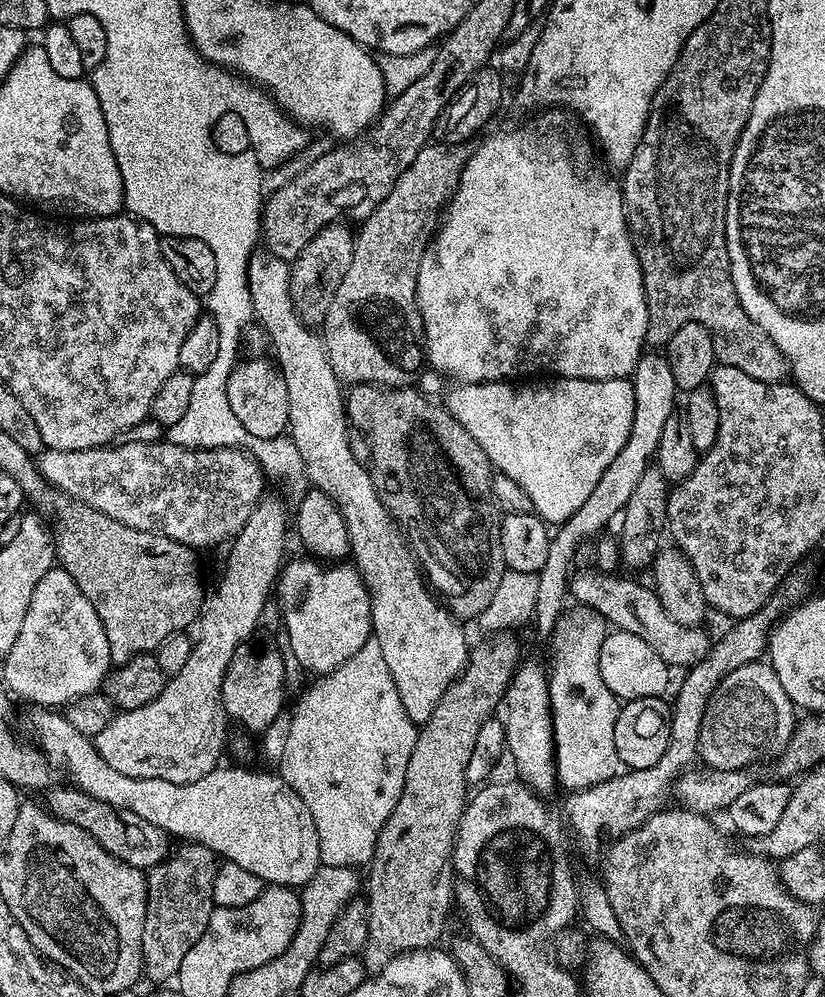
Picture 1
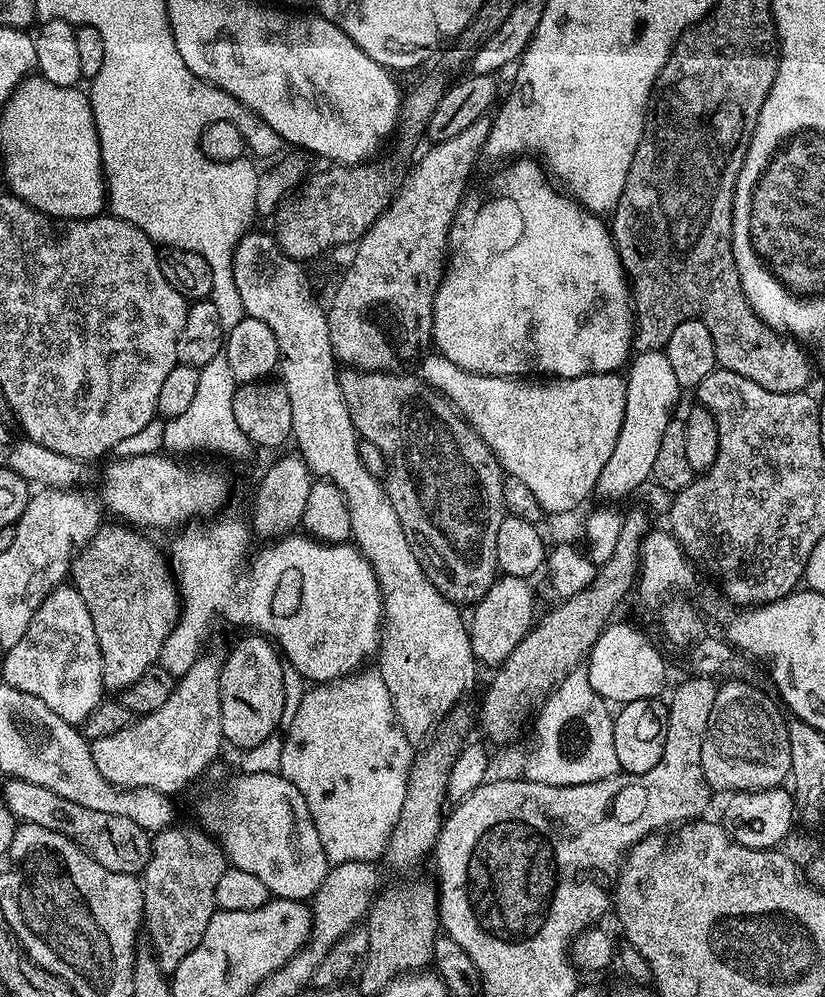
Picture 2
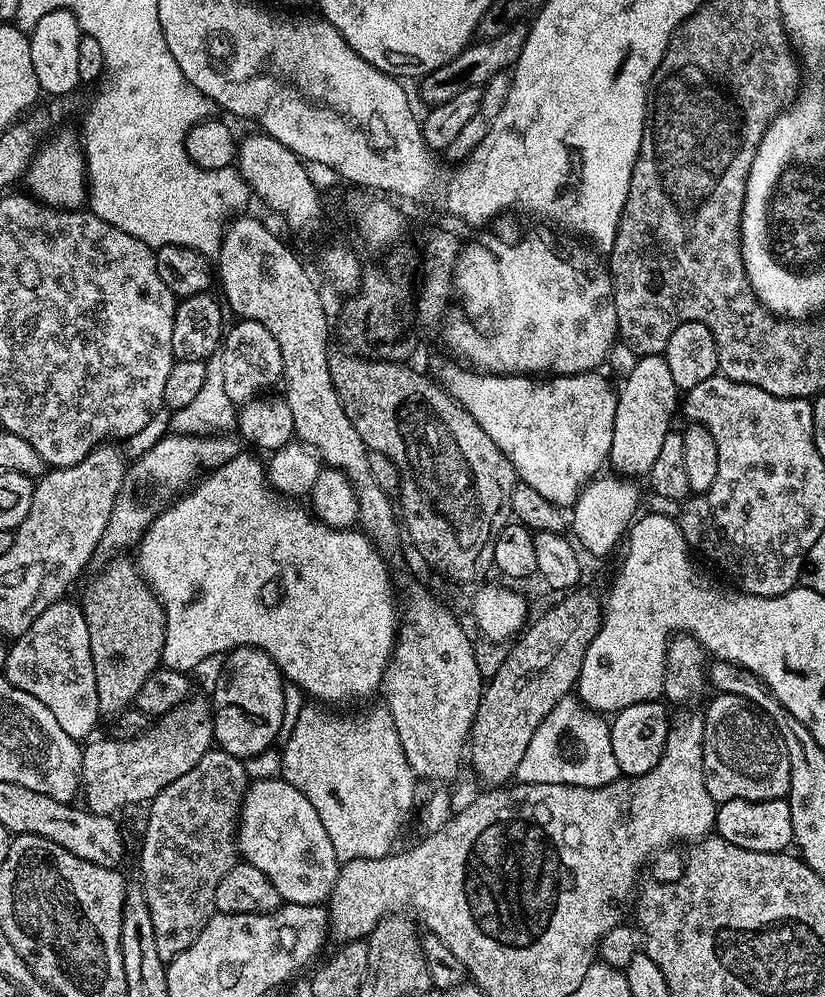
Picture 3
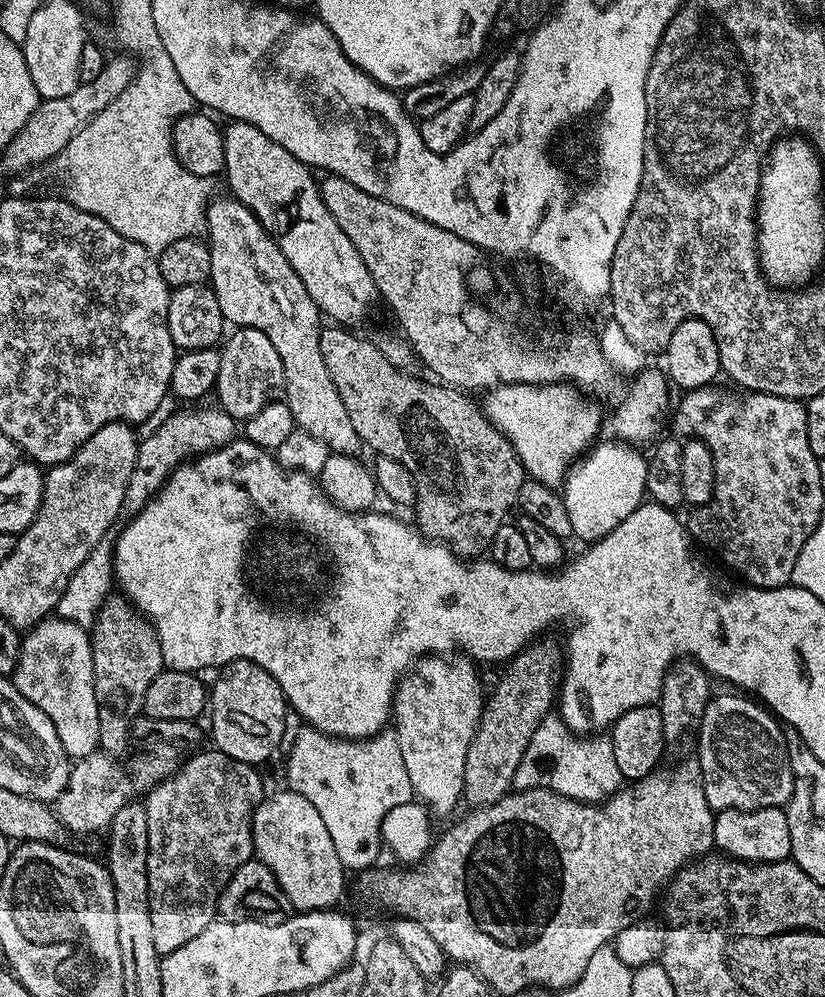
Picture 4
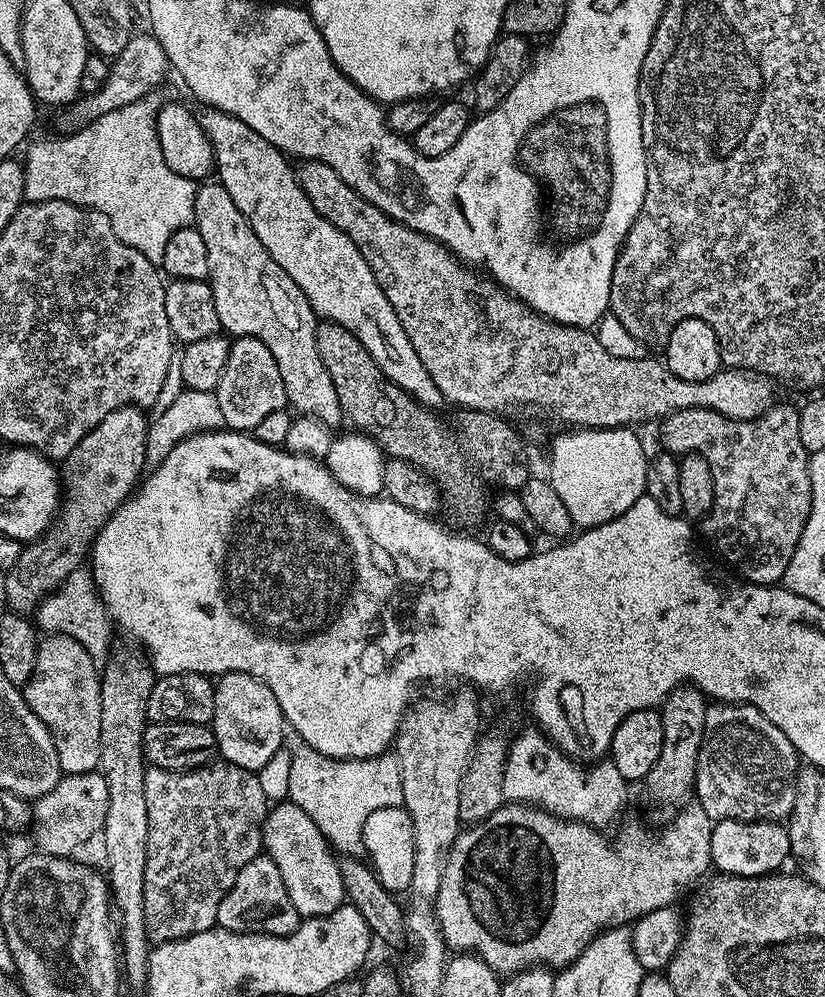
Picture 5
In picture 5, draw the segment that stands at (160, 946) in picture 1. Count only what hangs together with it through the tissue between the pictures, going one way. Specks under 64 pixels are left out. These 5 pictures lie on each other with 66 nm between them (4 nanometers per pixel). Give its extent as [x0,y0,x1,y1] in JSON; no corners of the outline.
[144,758,270,945]

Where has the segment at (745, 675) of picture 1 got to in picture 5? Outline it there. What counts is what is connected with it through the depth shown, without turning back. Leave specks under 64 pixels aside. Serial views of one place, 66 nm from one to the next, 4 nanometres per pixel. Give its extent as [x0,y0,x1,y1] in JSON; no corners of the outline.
[694,703,801,822]

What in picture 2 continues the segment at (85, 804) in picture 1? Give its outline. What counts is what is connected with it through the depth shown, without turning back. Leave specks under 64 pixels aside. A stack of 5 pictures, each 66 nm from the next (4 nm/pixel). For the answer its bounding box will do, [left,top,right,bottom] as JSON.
[2,780,152,876]

